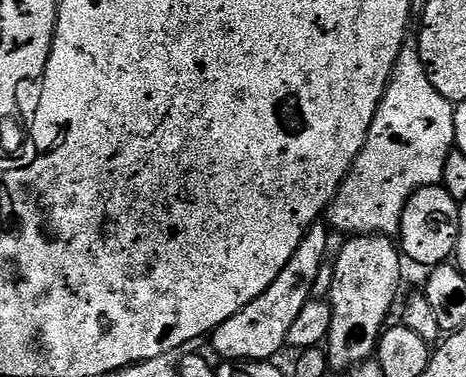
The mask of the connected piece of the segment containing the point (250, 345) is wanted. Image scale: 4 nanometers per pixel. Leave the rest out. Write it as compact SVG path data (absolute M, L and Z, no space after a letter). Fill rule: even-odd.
M316 223L301 239L301 247L285 263L285 271L273 279L273 283L253 303L246 305L233 319L225 319L221 327L209 334L209 342L220 354L220 358L229 361L269 361L287 345L289 327L301 315L301 307L312 300L315 284L319 281L319 272L325 269L325 241L329 229L326 224Z

